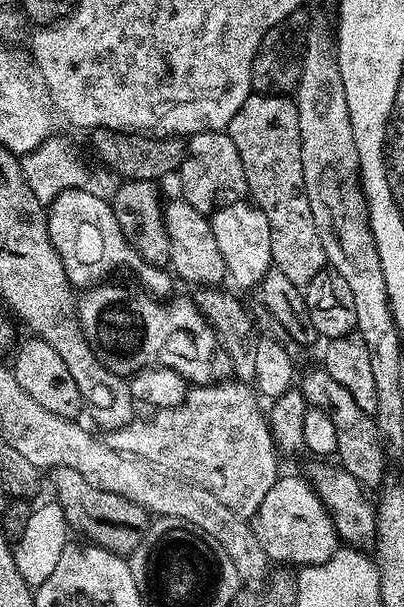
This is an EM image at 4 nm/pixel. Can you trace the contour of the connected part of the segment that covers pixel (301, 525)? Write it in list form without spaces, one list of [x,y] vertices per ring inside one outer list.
[[[279,475],[278,481],[264,494],[264,502],[260,502],[260,510],[252,518],[252,527],[256,538],[260,538],[260,546],[264,546],[264,554],[275,565],[290,566],[294,563],[297,566],[308,564],[323,564],[332,558],[340,547],[340,537],[334,528],[334,520],[330,512],[324,506],[324,502],[315,494],[314,486],[309,479],[298,476]]]

